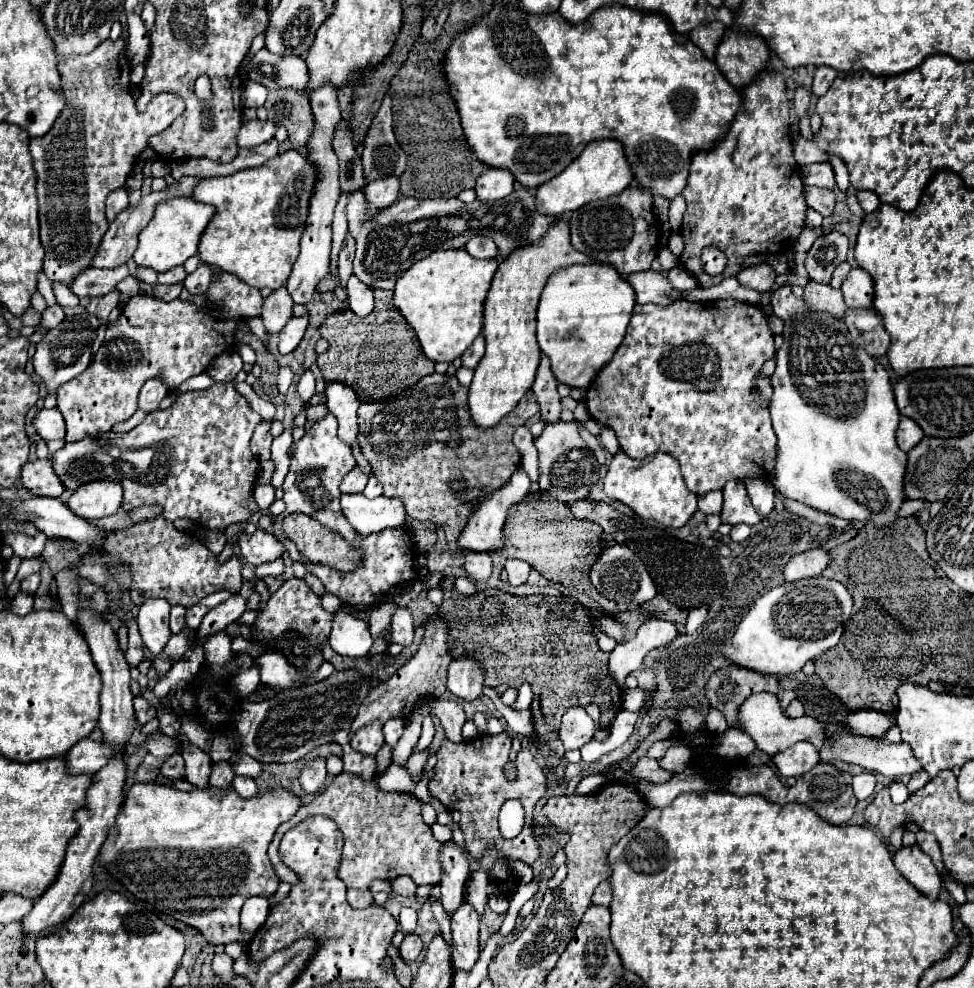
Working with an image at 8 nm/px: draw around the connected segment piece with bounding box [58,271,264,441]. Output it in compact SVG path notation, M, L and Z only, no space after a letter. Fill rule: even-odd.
M224 271L210 283L206 295L206 305L182 299L162 301L150 295L134 295L124 305L122 315L114 323L108 323L104 343L94 363L58 389L58 409L68 427L66 441L106 435L114 425L132 417L138 409L138 393L150 377L160 375L168 381L168 387L174 389L188 377L204 373L220 351L228 351L228 347L234 345L234 331L242 319L258 317L264 303L256 287ZM204 309L210 309L210 315L206 315Z

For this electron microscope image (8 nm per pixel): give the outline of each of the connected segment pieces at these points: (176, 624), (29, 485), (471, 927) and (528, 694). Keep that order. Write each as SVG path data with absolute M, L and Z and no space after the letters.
M172 607L170 609L170 631L172 633L180 633L186 627L184 613L186 613L186 607Z
M38 459L38 461L28 461L22 467L20 481L24 489L42 495L42 497L60 497L64 493L64 485L52 471L50 459Z
M464 901L460 905L460 911L452 915L454 967L460 971L470 971L480 957L478 925L480 925L480 915L468 901Z
M522 683L520 689L518 689L518 699L514 703L516 709L528 709L530 707L530 701L532 701L532 689L530 689L530 683Z

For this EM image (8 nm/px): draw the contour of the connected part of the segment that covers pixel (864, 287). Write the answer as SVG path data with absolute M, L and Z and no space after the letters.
M854 267L844 283L842 283L842 293L844 293L844 301L848 307L872 307L872 277L860 269Z

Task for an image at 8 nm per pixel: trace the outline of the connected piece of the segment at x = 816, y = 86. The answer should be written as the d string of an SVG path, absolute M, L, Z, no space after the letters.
M816 67L814 71L814 83L812 83L812 93L816 97L824 95L828 91L828 87L832 85L832 81L836 79L836 71L832 71L830 67Z

